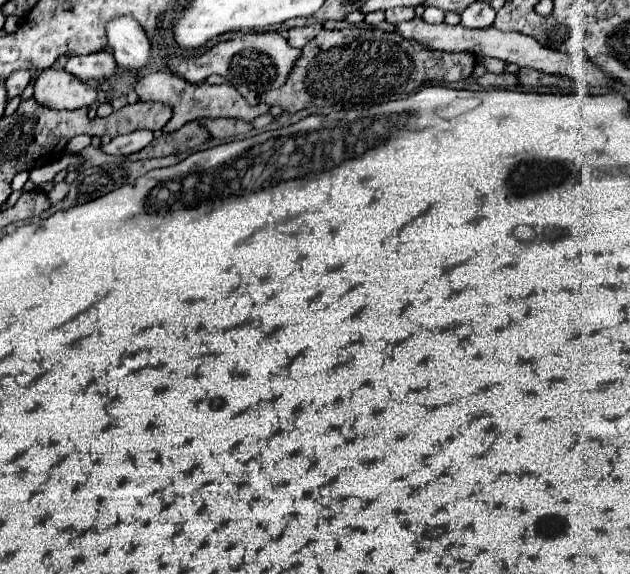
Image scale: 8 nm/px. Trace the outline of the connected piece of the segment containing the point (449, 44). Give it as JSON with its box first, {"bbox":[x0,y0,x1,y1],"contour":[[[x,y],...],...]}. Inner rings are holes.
{"bbox":[395,18,609,86],"contour":[[[413,18],[409,22],[401,22],[395,26],[395,32],[401,34],[403,38],[409,38],[411,42],[421,42],[421,46],[429,46],[431,50],[445,50],[445,52],[471,52],[471,54],[479,54],[479,56],[493,56],[499,58],[503,62],[515,62],[517,66],[527,66],[527,68],[537,68],[541,72],[547,74],[561,74],[561,76],[569,76],[569,78],[579,78],[579,82],[587,80],[589,84],[597,86],[597,84],[605,84],[605,80],[609,78],[607,74],[603,74],[601,70],[597,70],[591,60],[587,58],[587,54],[579,54],[571,60],[571,56],[563,54],[563,52],[555,52],[549,50],[545,46],[541,46],[537,40],[533,40],[531,36],[519,34],[519,32],[501,32],[495,26],[489,26],[485,30],[465,30],[465,26],[451,26],[451,24],[427,24],[423,18]]]}

